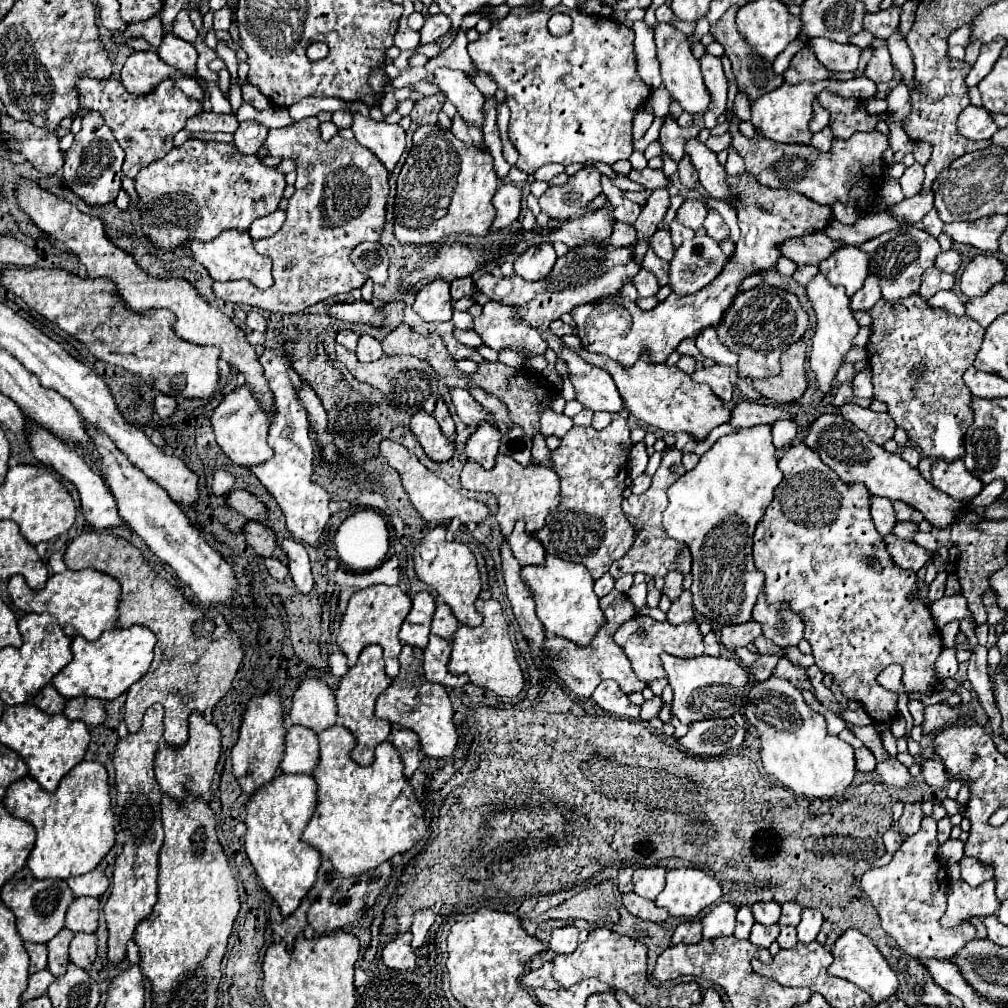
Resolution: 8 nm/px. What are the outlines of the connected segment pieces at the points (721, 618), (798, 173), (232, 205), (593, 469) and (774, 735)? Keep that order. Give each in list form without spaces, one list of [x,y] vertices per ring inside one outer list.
[[[755,426],[719,438],[701,456],[699,464],[691,472],[677,478],[667,490],[669,506],[663,512],[663,528],[671,538],[685,542],[689,546],[693,558],[693,568],[691,568],[693,610],[703,614],[715,624],[731,626],[751,620],[751,610],[765,582],[763,574],[753,564],[753,554],[751,554],[753,532],[773,498],[775,486],[781,480],[783,480],[783,472],[777,468],[775,446],[771,442],[771,426]]]
[[[731,122],[729,132],[733,134],[733,150],[745,160],[745,168],[749,174],[757,178],[757,182],[769,188],[789,188],[819,204],[835,204],[843,202],[845,206],[855,206],[859,210],[867,210],[875,198],[875,190],[883,180],[883,160],[881,154],[889,148],[887,136],[873,132],[857,132],[849,140],[833,140],[833,150],[823,154],[813,146],[795,146],[795,144],[777,144],[755,134],[753,138],[745,138],[737,122]]]
[[[187,140],[179,148],[173,148],[163,160],[145,166],[145,170],[137,174],[135,190],[141,198],[141,230],[155,248],[163,248],[165,252],[187,246],[191,240],[213,240],[225,230],[245,232],[255,218],[267,216],[277,210],[285,186],[285,176],[277,168],[265,166],[259,156],[245,156],[233,150],[233,144]]]
[[[615,418],[607,428],[595,430],[591,426],[573,426],[563,438],[557,450],[551,452],[551,468],[561,478],[561,502],[553,514],[549,514],[545,526],[537,530],[533,536],[543,544],[547,554],[553,554],[557,558],[579,562],[583,564],[591,576],[597,580],[605,572],[609,572],[609,566],[613,560],[627,554],[635,540],[635,530],[627,522],[623,510],[621,510],[621,492],[625,490],[625,478],[627,478],[627,462],[632,442],[629,442],[629,426],[625,418]]]
[[[775,676],[755,684],[749,690],[743,714],[745,722],[755,728],[761,740],[761,762],[765,772],[777,778],[783,786],[791,788],[795,794],[809,798],[835,796],[853,782],[853,748],[837,736],[825,732],[827,728],[823,716],[805,704],[801,692],[793,684]]]

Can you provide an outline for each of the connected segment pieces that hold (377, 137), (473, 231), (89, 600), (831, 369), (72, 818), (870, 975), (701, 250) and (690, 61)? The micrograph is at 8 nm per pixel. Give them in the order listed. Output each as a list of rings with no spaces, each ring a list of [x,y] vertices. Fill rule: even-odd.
[[[353,114],[351,130],[355,134],[355,140],[361,146],[369,148],[383,162],[383,166],[393,172],[405,150],[405,130],[399,124],[375,122],[361,114]]]
[[[439,124],[419,126],[413,134],[413,148],[409,150],[409,156],[397,178],[395,196],[397,240],[409,244],[439,242],[461,234],[487,236],[489,228],[493,232],[509,228],[521,212],[521,190],[513,184],[501,184],[497,190],[497,182],[499,178],[493,170],[493,158],[489,150],[485,150],[479,144],[461,142],[459,138],[453,136],[449,128],[441,128]]]
[[[93,568],[71,572],[65,570],[63,574],[53,574],[47,580],[47,586],[39,592],[31,590],[19,574],[9,580],[9,594],[13,604],[25,612],[49,612],[55,616],[67,636],[83,636],[87,640],[97,640],[101,632],[113,630],[119,620],[119,600],[121,600],[121,586],[115,578],[97,572]]]
[[[819,272],[807,286],[807,298],[815,310],[817,326],[815,326],[815,336],[813,336],[813,348],[811,348],[811,370],[817,374],[817,380],[821,384],[821,390],[827,394],[833,388],[833,378],[843,364],[843,356],[851,350],[851,342],[859,330],[851,308],[849,308],[849,298],[841,286],[831,286],[829,280]]]
[[[83,760],[59,784],[55,792],[45,792],[31,776],[13,782],[7,788],[7,810],[15,818],[27,820],[37,830],[35,848],[29,854],[27,868],[35,878],[81,876],[97,868],[115,844],[115,816],[111,810],[109,776],[103,764]]]
[[[845,930],[837,940],[835,940],[835,946],[831,950],[833,954],[833,964],[827,968],[827,972],[831,976],[837,976],[837,978],[843,978],[843,980],[849,980],[853,982],[855,986],[859,986],[861,990],[865,990],[873,1002],[883,1002],[887,1000],[889,996],[893,996],[897,992],[897,976],[895,972],[889,968],[887,960],[881,956],[881,952],[873,946],[873,942],[861,934],[859,930]]]
[[[695,234],[691,240],[685,240],[685,242],[677,248],[675,256],[671,258],[671,262],[669,262],[669,282],[667,282],[667,286],[669,286],[671,292],[677,294],[679,298],[689,296],[689,294],[695,294],[695,292],[699,292],[701,288],[705,288],[707,284],[711,284],[711,282],[721,274],[721,270],[725,268],[725,262],[727,262],[727,256],[725,256],[723,250],[719,248],[719,244],[713,242],[713,238]]]
[[[657,24],[655,28],[655,44],[657,44],[657,58],[661,64],[661,76],[663,76],[663,86],[671,92],[671,96],[679,102],[679,106],[689,112],[689,114],[705,114],[711,98],[709,92],[703,84],[701,76],[701,66],[699,60],[691,54],[691,48],[687,44],[687,38],[683,32],[679,32],[671,24]]]

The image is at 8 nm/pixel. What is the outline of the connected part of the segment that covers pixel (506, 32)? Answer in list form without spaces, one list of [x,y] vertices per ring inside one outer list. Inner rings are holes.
[[[559,4],[557,8],[551,8],[551,10],[541,8],[539,12],[531,12],[531,10],[525,8],[525,6],[513,8],[507,18],[503,18],[503,20],[493,20],[491,30],[489,30],[487,34],[481,34],[481,38],[479,38],[477,42],[471,42],[471,44],[469,44],[469,56],[471,56],[473,64],[475,64],[475,68],[477,68],[477,70],[483,70],[483,72],[487,72],[487,74],[491,74],[491,76],[495,78],[497,86],[507,92],[507,104],[509,104],[509,108],[511,108],[509,140],[513,142],[515,150],[519,152],[519,160],[517,160],[517,164],[515,164],[519,170],[523,170],[523,172],[527,172],[527,174],[533,174],[537,168],[541,168],[541,166],[545,166],[545,164],[549,164],[549,162],[557,162],[557,164],[569,166],[569,164],[573,164],[573,162],[585,164],[587,160],[599,160],[599,162],[605,162],[605,164],[613,164],[613,162],[617,162],[617,160],[627,160],[627,158],[631,156],[631,152],[633,152],[633,132],[631,132],[631,130],[633,130],[633,116],[635,116],[637,108],[639,108],[643,102],[647,102],[647,98],[649,98],[649,94],[651,94],[649,86],[647,86],[647,84],[641,80],[641,76],[637,74],[637,58],[635,58],[635,50],[633,50],[633,38],[635,38],[633,30],[631,30],[629,26],[625,26],[625,24],[613,22],[613,20],[603,18],[603,16],[587,16],[587,14],[583,14],[583,12],[577,10],[577,8],[569,10],[569,8],[565,8],[563,4]],[[555,12],[565,12],[565,14],[569,14],[569,16],[573,18],[573,28],[571,28],[571,32],[565,34],[565,36],[561,36],[561,38],[551,36],[549,30],[547,30],[547,22],[549,22],[549,18],[551,18]]]

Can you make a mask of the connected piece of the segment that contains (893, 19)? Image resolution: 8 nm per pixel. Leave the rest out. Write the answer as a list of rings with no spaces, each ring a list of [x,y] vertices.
[[[891,6],[887,10],[879,10],[875,14],[865,14],[863,28],[867,32],[871,32],[875,38],[887,40],[899,26],[899,14],[901,14],[901,8],[897,8],[897,6]]]

